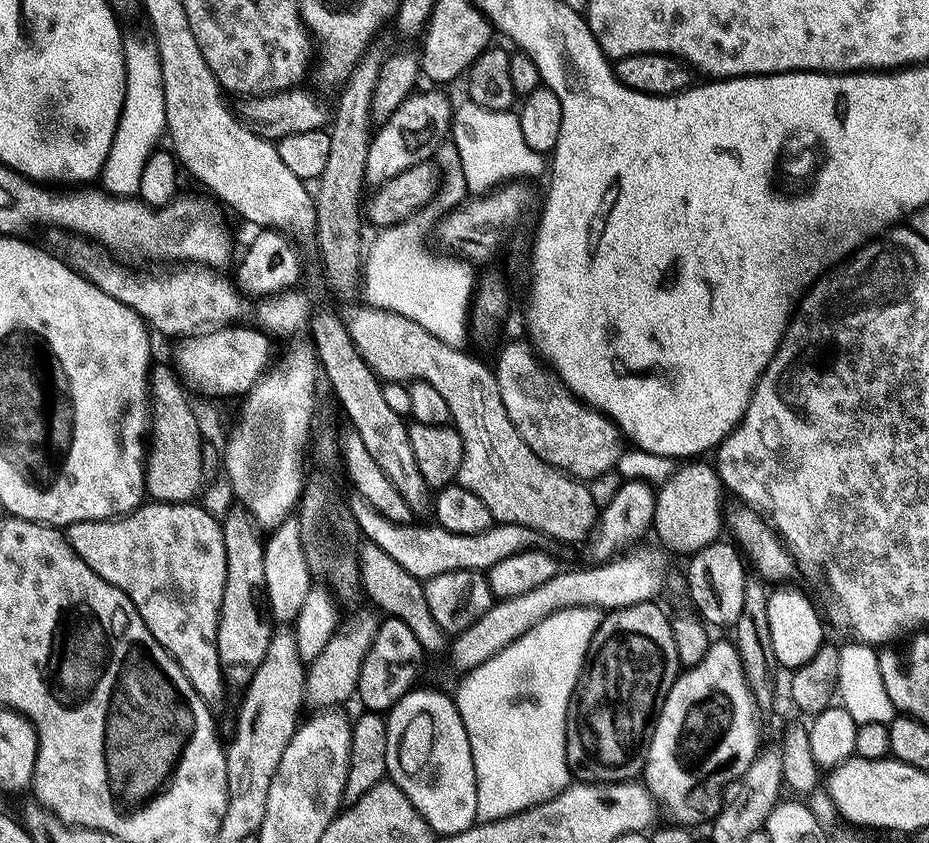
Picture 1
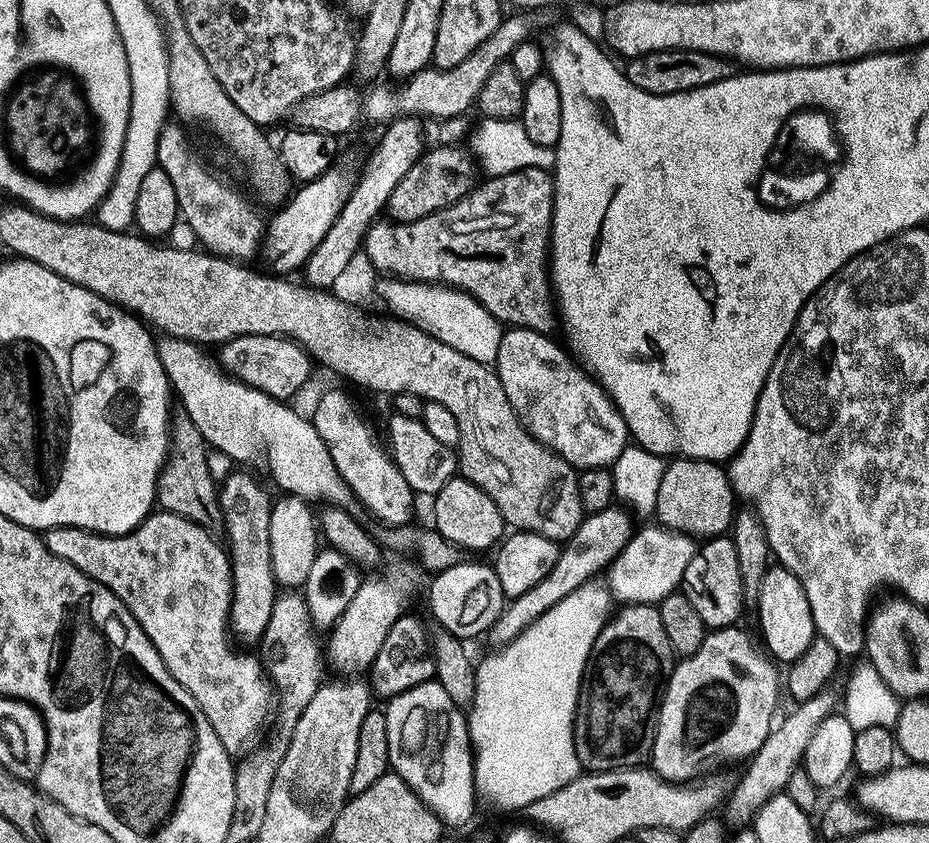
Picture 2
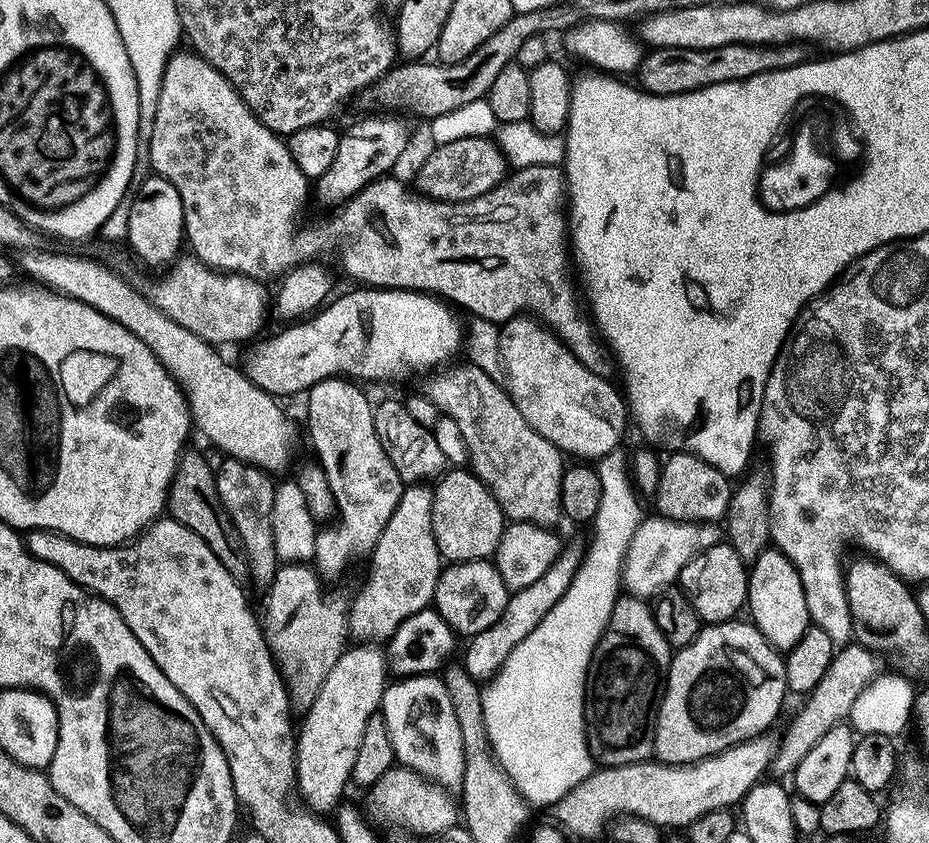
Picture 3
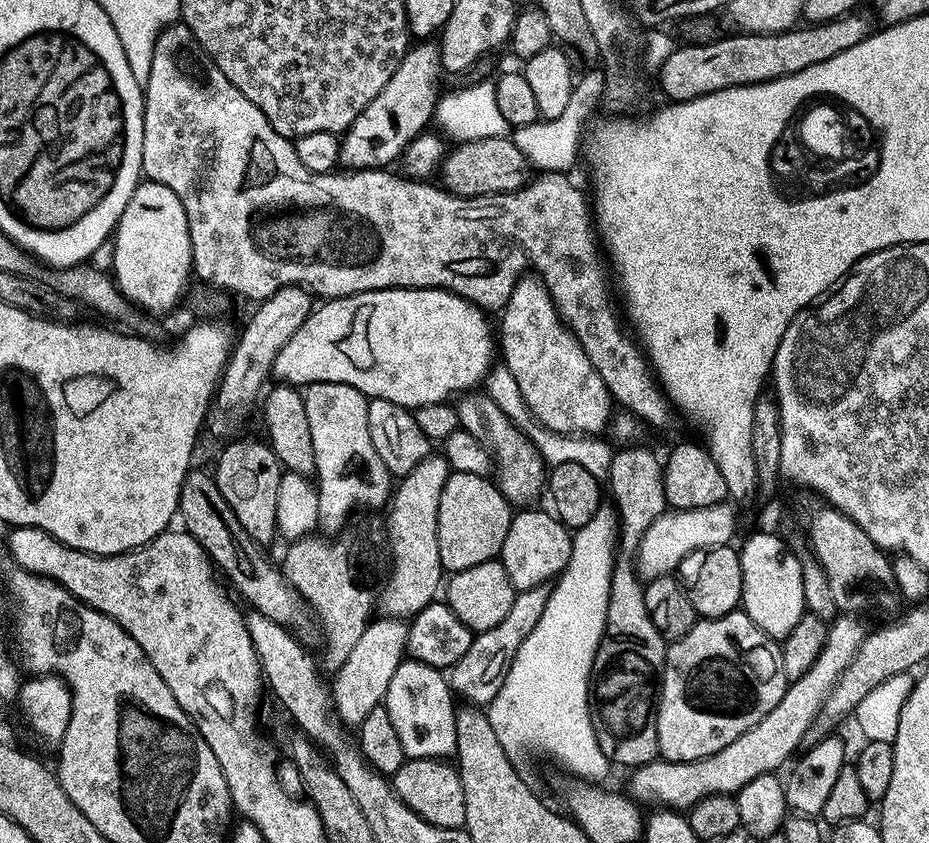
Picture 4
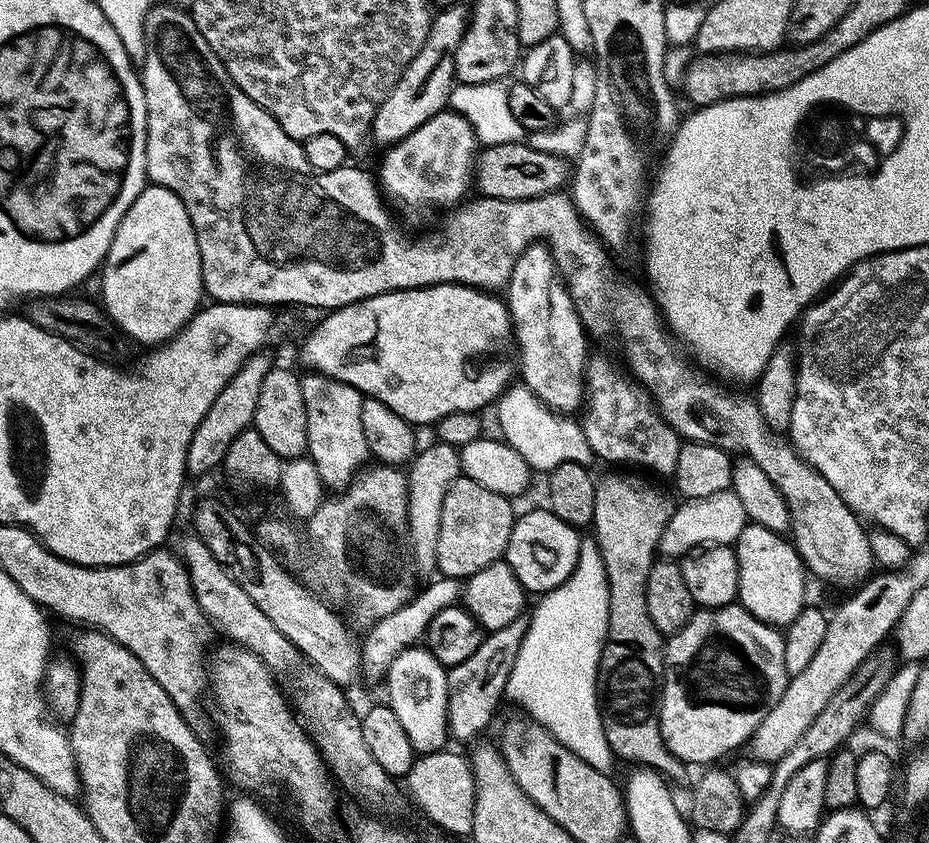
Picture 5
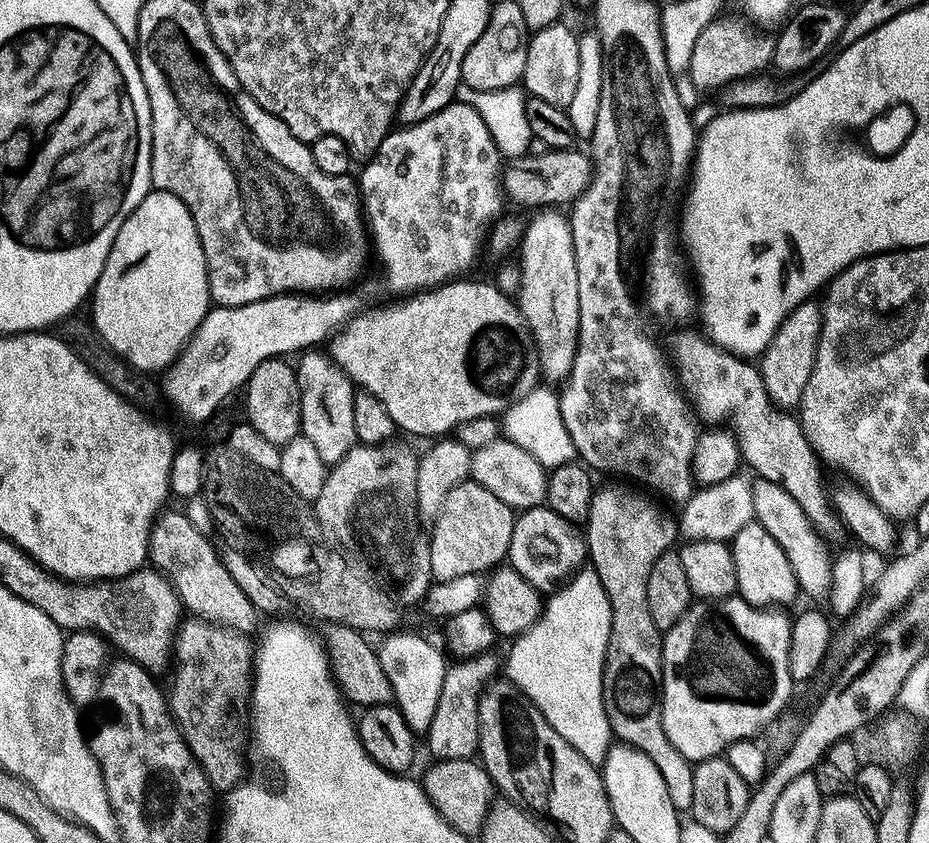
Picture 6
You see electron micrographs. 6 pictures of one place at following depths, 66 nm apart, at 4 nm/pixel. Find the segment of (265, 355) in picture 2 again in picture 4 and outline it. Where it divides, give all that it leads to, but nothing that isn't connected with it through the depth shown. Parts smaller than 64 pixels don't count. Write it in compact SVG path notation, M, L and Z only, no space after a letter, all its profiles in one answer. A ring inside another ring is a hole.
M383 288L373 292L359 292L353 296L333 296L325 299L321 304L324 304L321 308L320 305L313 307L306 322L302 322L302 326L298 326L298 334L294 334L294 338L290 338L290 342L286 342L286 346L282 346L282 350L278 350L278 358L274 358L272 366L272 376L279 383L307 386L318 382L338 382L346 386L354 386L354 390L358 390L363 396L371 399L394 402L403 408L415 410L422 406L445 403L449 398L452 398L448 396L456 398L461 394L468 394L479 389L476 387L479 384L481 387L487 381L488 374L492 370L494 357L498 352L493 325L491 328L487 318L484 317L487 315L476 305L468 300L463 300L460 296L455 296L453 292L447 292L445 288Z

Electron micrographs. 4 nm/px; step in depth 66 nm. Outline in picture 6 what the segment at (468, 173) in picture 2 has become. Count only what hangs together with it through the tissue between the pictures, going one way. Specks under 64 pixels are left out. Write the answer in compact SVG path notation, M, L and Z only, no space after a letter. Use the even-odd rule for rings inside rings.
M540 150L537 156L517 156L502 168L502 192L516 204L540 204L536 206L571 205L583 194L592 179L592 162L577 150Z

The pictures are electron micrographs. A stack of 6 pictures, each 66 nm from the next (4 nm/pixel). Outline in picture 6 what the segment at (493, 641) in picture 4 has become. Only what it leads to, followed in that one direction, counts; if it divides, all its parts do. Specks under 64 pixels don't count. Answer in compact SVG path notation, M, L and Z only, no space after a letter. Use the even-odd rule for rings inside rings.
M495 651L483 652L481 656L471 656L469 660L460 660L456 665L449 667L442 678L442 694L438 694L438 706L434 710L434 718L426 733L428 739L428 752L433 761L437 760L470 760L480 751L480 723L478 710L480 709L480 696L484 689L497 679L496 671L501 671L502 660L495 656Z

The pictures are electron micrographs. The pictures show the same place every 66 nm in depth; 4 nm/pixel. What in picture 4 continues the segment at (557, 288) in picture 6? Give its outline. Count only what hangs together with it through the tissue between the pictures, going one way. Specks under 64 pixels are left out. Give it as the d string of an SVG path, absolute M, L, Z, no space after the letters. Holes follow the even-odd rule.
M532 274L520 279L508 299L507 306L499 316L498 352L503 364L510 370L510 374L514 374L518 382L518 390L522 390L522 398L526 402L531 419L536 420L535 423L539 427L549 428L552 432L561 432L563 436L583 434L585 437L592 438L600 434L600 431L607 426L608 419L610 419L609 424L613 419L612 395L608 393L608 387L604 385L602 378L598 378L590 358L586 358L586 350L582 350L580 339L560 319L543 280Z

